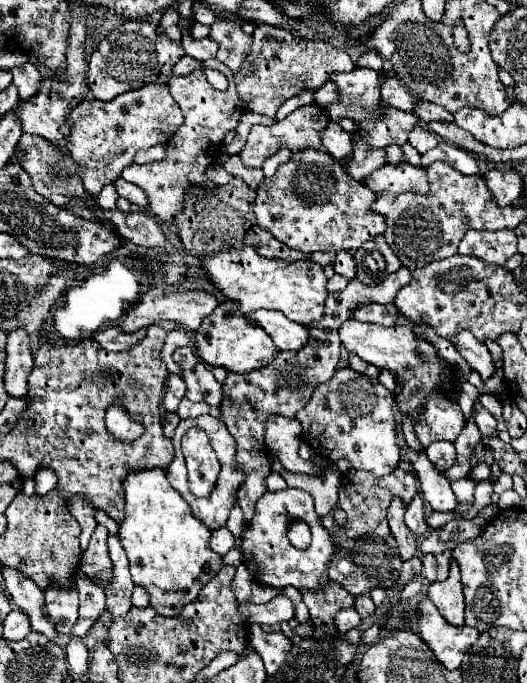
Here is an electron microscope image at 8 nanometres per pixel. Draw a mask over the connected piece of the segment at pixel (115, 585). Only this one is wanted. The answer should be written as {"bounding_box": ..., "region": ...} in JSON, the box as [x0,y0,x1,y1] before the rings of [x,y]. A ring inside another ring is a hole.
{"bounding_box":[89,534,134,616],"region":[[[118,534],[108,536],[108,548],[110,548],[110,558],[114,562],[114,578],[112,584],[104,584],[97,578],[89,577],[95,584],[104,590],[106,596],[106,610],[114,616],[124,616],[130,606],[132,606],[132,592],[134,592],[134,582],[128,572],[128,558],[126,552],[120,544]]]}

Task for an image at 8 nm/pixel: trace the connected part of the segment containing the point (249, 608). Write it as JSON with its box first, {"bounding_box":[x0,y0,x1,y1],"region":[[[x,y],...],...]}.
{"bounding_box":[240,596,294,624],"region":[[[276,596],[264,606],[256,606],[256,604],[246,602],[240,606],[240,612],[248,624],[254,624],[254,622],[258,622],[258,624],[282,624],[294,616],[294,604],[284,596]]]}

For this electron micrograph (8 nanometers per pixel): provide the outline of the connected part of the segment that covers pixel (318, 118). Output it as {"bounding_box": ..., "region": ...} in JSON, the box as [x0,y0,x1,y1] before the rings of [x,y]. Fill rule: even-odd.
{"bounding_box":[240,104,330,168],"region":[[[310,104],[310,106],[302,106],[302,108],[294,110],[284,120],[280,120],[280,122],[276,122],[272,126],[252,126],[250,136],[246,140],[246,146],[240,152],[242,164],[246,168],[262,168],[264,160],[268,156],[272,156],[280,148],[288,148],[292,152],[298,152],[302,148],[320,150],[322,148],[322,132],[326,130],[328,124],[330,124],[330,116],[326,116],[326,108]]]}

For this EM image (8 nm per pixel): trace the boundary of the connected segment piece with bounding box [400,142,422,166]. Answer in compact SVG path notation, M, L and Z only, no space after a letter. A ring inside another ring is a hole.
M406 142L406 144L402 144L400 148L402 148L402 154L404 154L404 160L406 160L408 164L414 164L414 166L420 166L420 158L422 158L422 156L420 156L420 152L418 152L418 150L414 150L414 148L412 148L412 146L408 144L408 142Z

